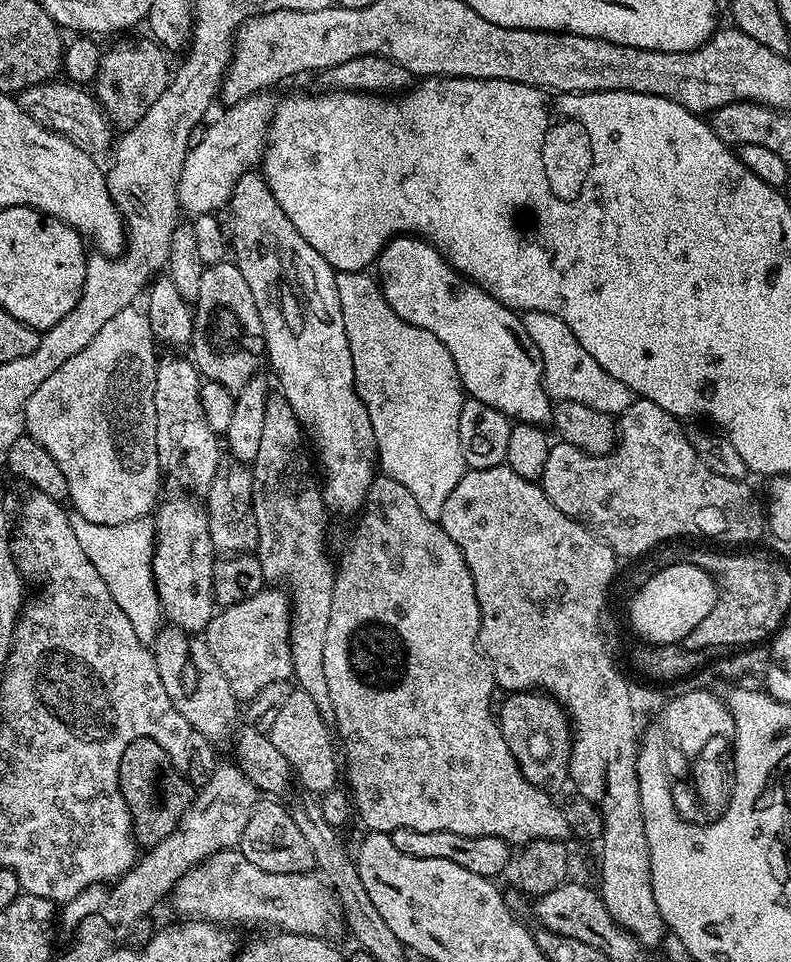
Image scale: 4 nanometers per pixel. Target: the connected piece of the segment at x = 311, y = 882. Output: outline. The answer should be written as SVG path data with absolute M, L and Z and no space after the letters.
M229 850L214 854L198 866L194 866L179 881L170 893L170 900L176 907L177 917L194 920L211 920L213 922L232 922L237 920L244 924L253 920L256 924L269 924L269 929L280 932L294 932L305 936L336 938L342 932L342 913L336 893L328 887L319 875L299 872L298 874L270 874L270 870L258 870L254 862L250 862L238 850Z

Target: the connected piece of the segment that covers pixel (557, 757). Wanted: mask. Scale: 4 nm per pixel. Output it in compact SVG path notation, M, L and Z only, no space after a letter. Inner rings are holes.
M539 690L514 692L507 699L501 708L499 705L498 719L506 746L510 746L510 754L514 754L522 774L535 788L562 787L568 780L572 749L572 725L567 712L558 701Z

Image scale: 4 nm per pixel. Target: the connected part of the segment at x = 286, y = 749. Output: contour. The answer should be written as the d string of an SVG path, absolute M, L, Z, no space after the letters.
M293 690L290 698L286 698L282 710L278 710L278 718L274 718L274 726L267 729L267 733L275 748L282 753L282 758L286 758L298 784L300 780L304 787L301 789L305 793L323 794L337 787L339 780L336 779L339 776L341 779L342 776L338 744L334 739L333 729L328 728L326 722L322 722L322 714L318 714L318 706L314 703L314 698L310 698L310 694Z

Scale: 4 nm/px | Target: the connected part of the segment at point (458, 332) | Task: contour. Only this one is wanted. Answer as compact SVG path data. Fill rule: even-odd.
M395 236L380 251L374 268L394 314L422 330L430 330L450 350L460 385L471 399L494 406L512 422L544 426L551 421L553 405L544 391L542 354L530 342L517 309L508 308L460 275L436 245L418 236Z

